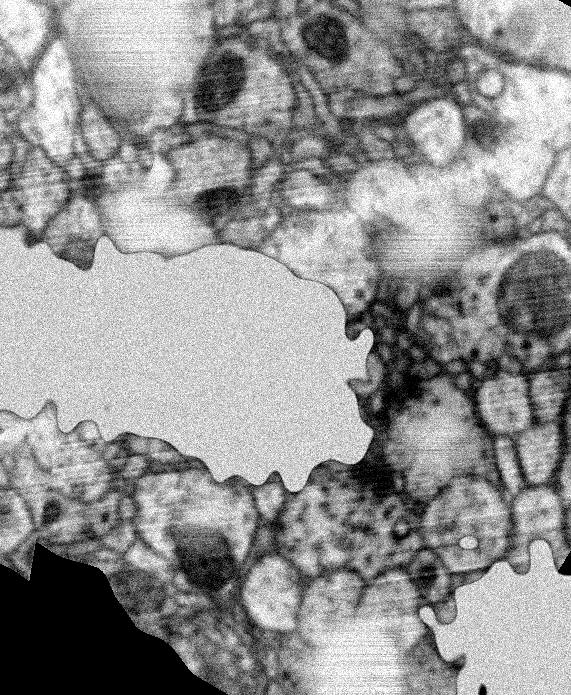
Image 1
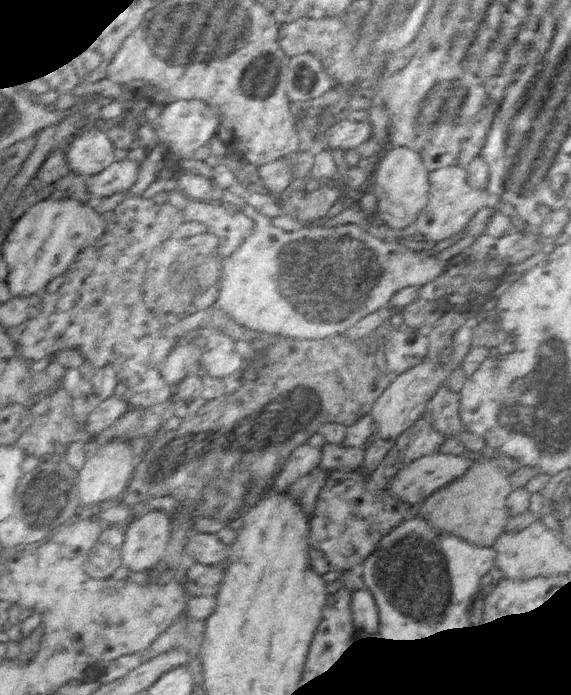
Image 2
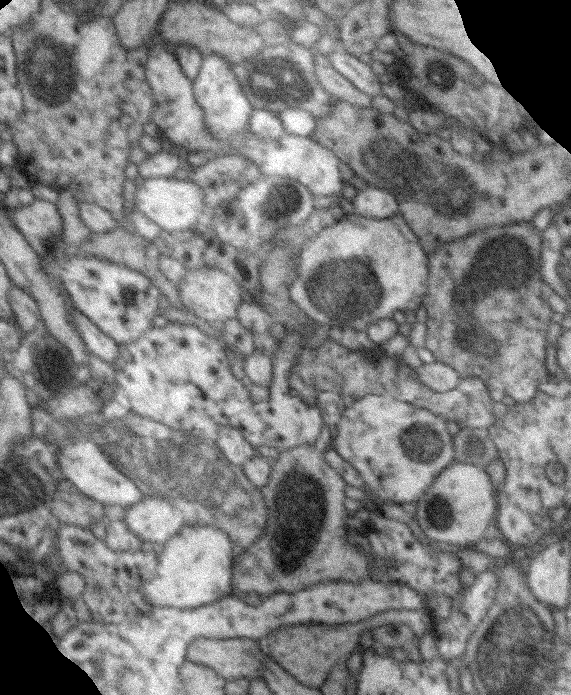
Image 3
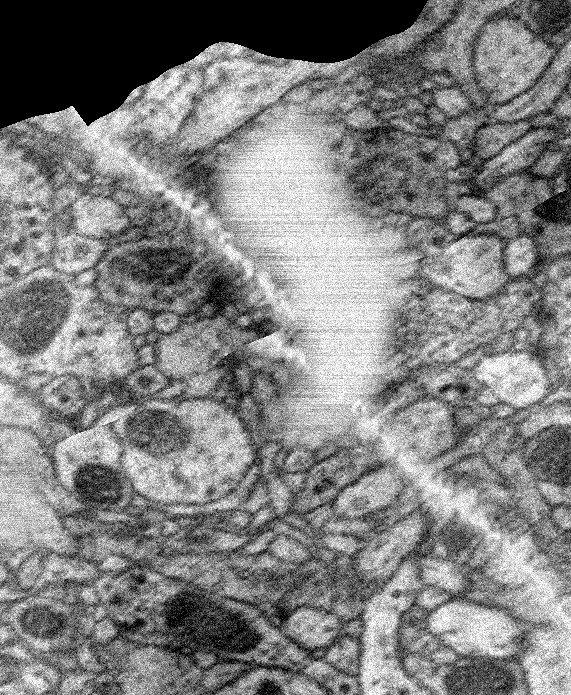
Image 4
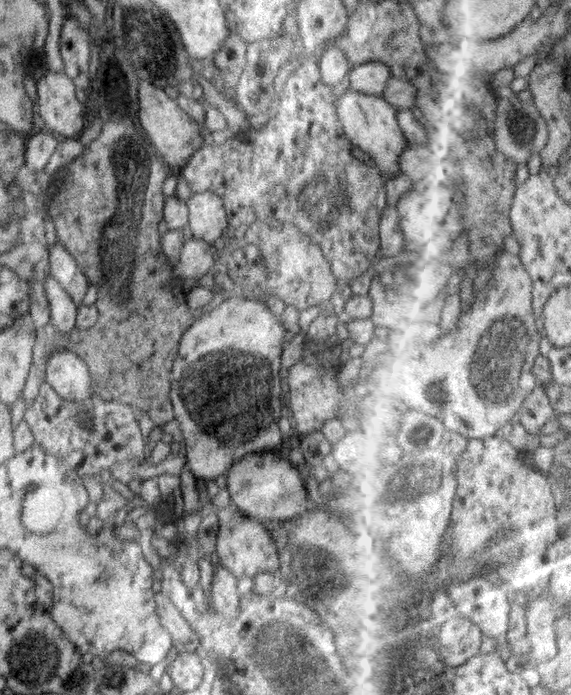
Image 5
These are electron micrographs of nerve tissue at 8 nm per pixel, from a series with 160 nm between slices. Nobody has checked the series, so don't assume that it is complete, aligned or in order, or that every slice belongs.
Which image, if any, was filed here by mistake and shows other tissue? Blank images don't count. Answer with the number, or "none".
1

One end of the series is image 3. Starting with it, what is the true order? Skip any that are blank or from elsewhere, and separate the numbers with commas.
3, 4, 5, 2

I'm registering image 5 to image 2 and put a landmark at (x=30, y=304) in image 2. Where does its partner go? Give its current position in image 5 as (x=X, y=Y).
(x=330, y=106)

